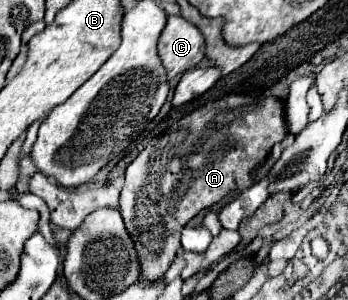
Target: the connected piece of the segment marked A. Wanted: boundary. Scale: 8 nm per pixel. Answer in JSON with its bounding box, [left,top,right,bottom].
[120,95,286,283]

